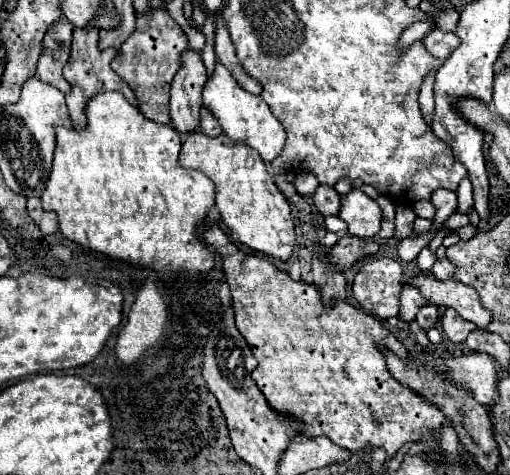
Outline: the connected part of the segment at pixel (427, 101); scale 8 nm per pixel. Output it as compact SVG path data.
M430 71L420 87L420 111L428 125L432 125L432 117L434 117L434 79L436 73Z

